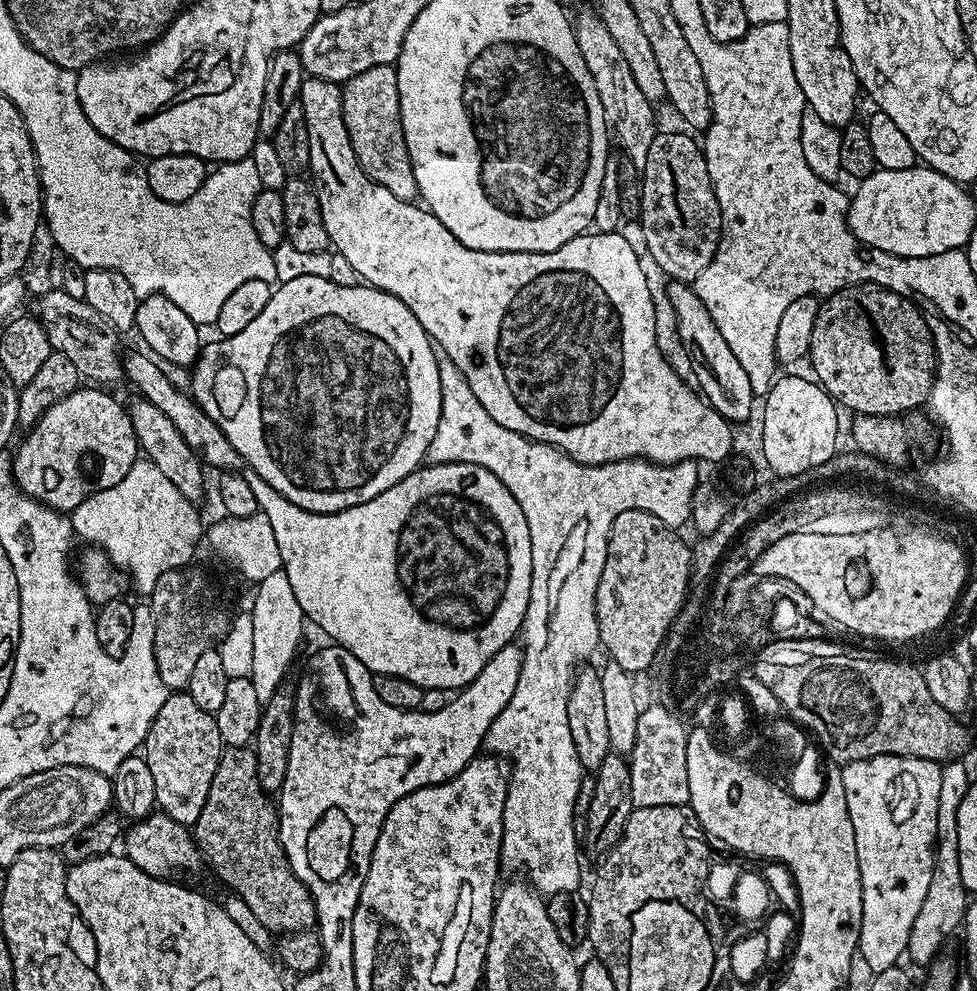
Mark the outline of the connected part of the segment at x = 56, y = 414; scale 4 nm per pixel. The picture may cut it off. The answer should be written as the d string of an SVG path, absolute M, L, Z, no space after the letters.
M81 386L66 398L62 398L62 402L50 406L42 414L42 418L36 421L31 428L27 429L25 436L28 437L21 442L20 449L18 449L17 452L14 452L14 455L12 456L12 475L16 477L16 485L20 487L22 492L25 492L28 496L33 496L34 499L40 501L41 504L45 504L48 508L55 508L58 512L71 514L79 504L86 502L86 498L90 498L91 496L96 495L96 493L106 490L118 482L122 482L122 478L126 478L130 466L134 466L134 462L138 459L138 445L135 436L135 428L132 425L129 416L129 409L125 406L123 408L123 406L108 392L111 391L101 390L96 386Z

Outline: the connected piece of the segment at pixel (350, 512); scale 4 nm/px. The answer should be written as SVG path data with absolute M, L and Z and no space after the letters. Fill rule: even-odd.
M464 461L440 465L425 463L394 486L390 486L390 490L382 490L382 494L370 498L370 502L350 506L341 512L322 512L319 516L295 506L256 473L249 473L247 477L251 489L254 490L257 509L266 515L267 529L273 547L275 544L279 563L290 580L290 587L294 590L294 597L297 598L303 615L309 621L312 619L329 636L327 639L331 643L350 650L350 654L354 654L354 658L358 658L358 662L362 662L369 673L408 679L423 690L459 690L474 682L474 678L482 674L482 666L486 666L490 658L501 655L507 649L504 647L515 636L517 639L518 633L523 629L532 585L530 526L526 526L526 514L522 514L522 507L515 501L514 495L510 494L510 490L490 470ZM316 520L320 520L320 552L316 552Z

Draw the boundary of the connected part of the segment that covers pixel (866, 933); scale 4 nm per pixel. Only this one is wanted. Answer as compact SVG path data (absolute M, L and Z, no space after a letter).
M880 755L875 756L873 760L859 760L858 762L850 762L842 767L842 786L846 786L846 810L850 810L850 822L854 822L854 842L858 846L858 870L862 878L862 926L860 927L860 942L858 945L859 959L864 959L864 964L869 968L869 973L875 974L882 970L890 970L897 967L901 963L900 955L908 948L908 943L913 943L914 938L910 934L910 929L914 926L914 918L918 918L918 910L922 907L922 901L926 899L926 889L930 887L930 874L934 866L934 858L936 857L936 831L938 830L938 797L939 787L942 786L941 765L935 760L916 760L913 756L896 756L896 755Z

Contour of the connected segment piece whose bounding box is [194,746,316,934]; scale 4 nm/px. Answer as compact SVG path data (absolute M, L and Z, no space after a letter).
M225 747L220 753L220 765L210 782L210 794L198 822L194 825L194 839L203 859L212 863L216 876L224 884L229 884L231 891L246 902L254 915L266 930L273 934L306 931L316 928L316 907L310 890L296 877L290 862L284 853L280 841L280 818L278 808L270 801L269 793L264 792L258 782L258 767L251 747Z

